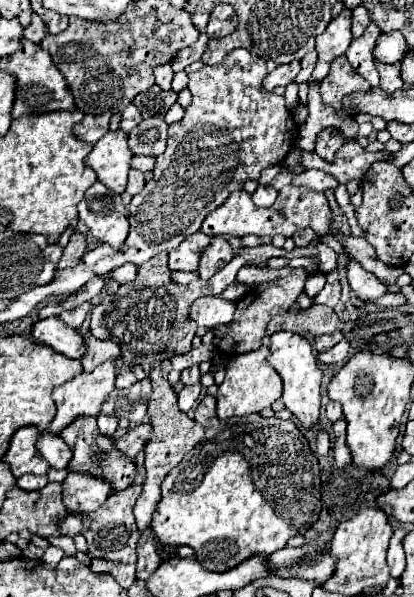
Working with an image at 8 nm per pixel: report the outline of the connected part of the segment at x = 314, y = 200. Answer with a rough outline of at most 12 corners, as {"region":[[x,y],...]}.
{"region":[[288,184],[280,212],[236,190],[202,222],[208,236],[290,238],[332,230],[322,192]]}

